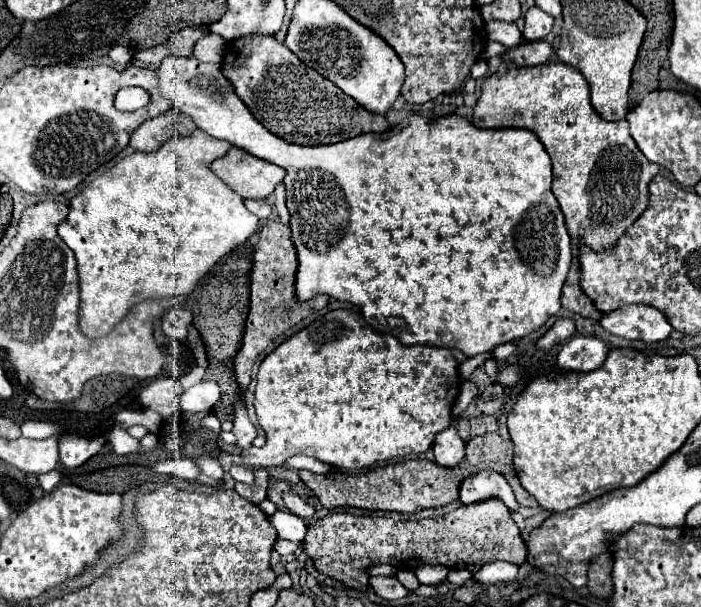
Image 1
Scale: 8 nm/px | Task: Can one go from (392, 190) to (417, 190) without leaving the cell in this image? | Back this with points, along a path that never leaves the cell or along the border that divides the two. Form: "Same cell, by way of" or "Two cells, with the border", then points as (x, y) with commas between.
Same cell, by way of (402, 195)

